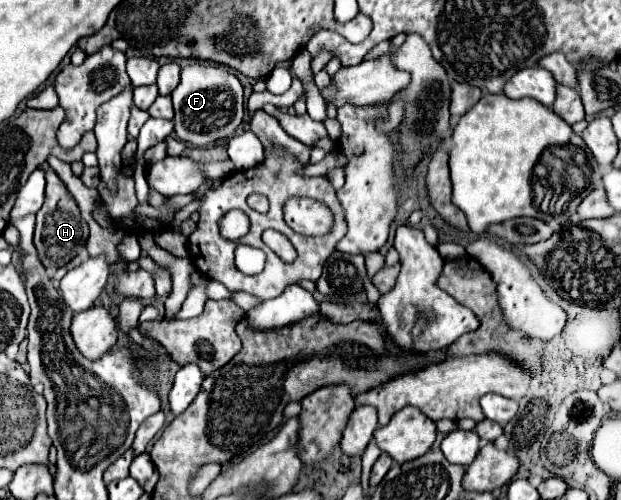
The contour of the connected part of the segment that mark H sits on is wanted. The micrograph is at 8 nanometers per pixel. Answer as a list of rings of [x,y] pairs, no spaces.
[[[52,168],[46,170],[46,198],[42,208],[36,212],[36,232],[34,232],[34,246],[42,264],[48,270],[58,270],[66,266],[86,244],[88,240],[88,224],[80,214],[80,208],[72,194],[66,190],[64,182],[56,176]]]

